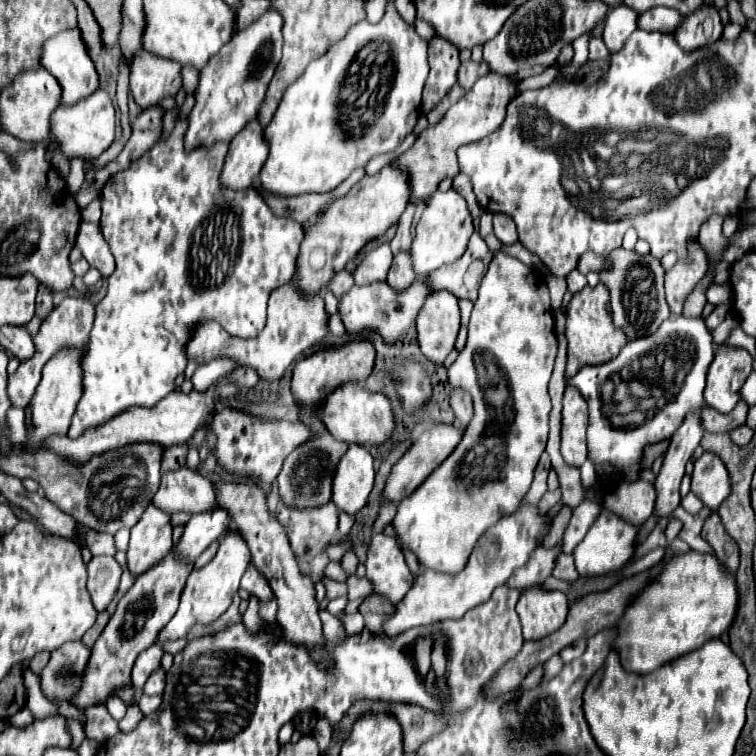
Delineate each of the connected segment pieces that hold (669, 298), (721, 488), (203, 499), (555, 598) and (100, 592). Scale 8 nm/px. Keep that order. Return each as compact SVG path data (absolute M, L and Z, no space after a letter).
M698 243L690 247L690 261L686 263L678 261L670 271L666 271L664 281L666 303L670 305L672 317L682 315L686 297L692 293L696 283L706 275L706 271L708 271L708 257Z
M702 453L702 457L694 463L692 473L692 493L700 497L700 501L716 511L720 503L730 493L730 479L722 459L714 453Z
M188 467L162 475L160 489L154 495L152 503L156 507L162 507L162 511L166 513L184 511L188 515L220 509L214 483L200 473L190 471Z
M534 585L522 591L516 611L520 615L524 639L542 639L566 621L568 603L562 591Z
M92 557L86 567L88 567L88 591L92 595L94 607L102 611L108 607L118 589L122 567L116 563L114 557Z

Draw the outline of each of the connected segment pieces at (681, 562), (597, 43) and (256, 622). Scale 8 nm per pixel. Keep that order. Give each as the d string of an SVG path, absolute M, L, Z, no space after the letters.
M688 551L682 555L668 555L666 565L662 573L656 577L652 585L648 585L642 595L630 605L626 615L618 623L618 637L614 641L614 649L620 651L622 663L628 671L636 673L650 673L658 669L662 663L676 659L688 651L696 651L702 647L706 641L720 637L730 629L734 623L738 611L738 585L736 585L736 575L730 573L718 559L716 555L710 553L698 553L698 551Z
M600 37L590 39L590 59L598 61L598 59L608 59L608 57L610 57L610 53L608 53L604 41Z
M251 596L249 599L248 609L244 613L244 625L250 633L256 633L258 629L264 629L266 621L262 621L262 617L258 614L259 601L256 597Z

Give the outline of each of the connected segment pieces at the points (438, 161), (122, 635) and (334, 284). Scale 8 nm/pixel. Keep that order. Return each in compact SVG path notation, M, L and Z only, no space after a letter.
M488 73L486 77L478 79L478 83L456 105L448 109L440 123L426 127L418 135L416 143L408 151L404 151L396 161L390 163L390 167L402 171L408 177L408 185L414 199L428 199L438 189L442 179L454 177L460 171L456 161L456 149L460 145L484 139L492 131L496 131L496 127L500 127L506 115L506 105L514 95L516 95L514 83L508 77Z
M170 553L166 559L162 559L162 563L154 565L150 571L136 577L134 585L120 599L114 615L110 617L108 625L98 637L88 659L80 689L70 697L70 703L80 713L84 713L92 705L106 703L110 697L114 697L118 689L130 683L136 657L142 653L142 649L156 643L156 637L162 631L162 627L166 627L166 623L174 617L186 575L190 575L190 571L192 563L184 563L174 553Z
M340 271L340 275L336 275L336 277L330 281L330 285L328 285L328 289L330 289L338 299L342 299L342 293L350 291L352 287L354 287L354 277L352 277L352 273L348 273L348 271Z

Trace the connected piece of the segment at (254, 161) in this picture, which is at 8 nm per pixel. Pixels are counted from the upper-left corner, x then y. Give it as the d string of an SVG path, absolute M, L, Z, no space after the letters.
M258 121L248 123L246 129L242 129L232 141L230 141L230 149L222 167L222 175L220 181L226 189L232 191L244 191L248 187L252 187L252 183L258 179L258 171L262 169L262 163L266 161L266 141L262 139L262 127Z

